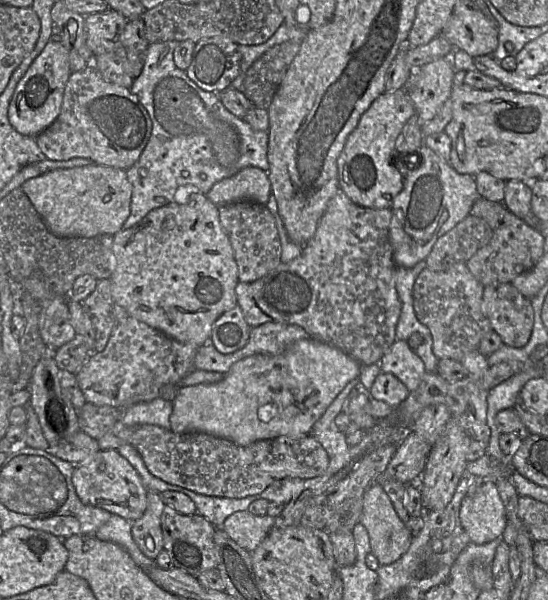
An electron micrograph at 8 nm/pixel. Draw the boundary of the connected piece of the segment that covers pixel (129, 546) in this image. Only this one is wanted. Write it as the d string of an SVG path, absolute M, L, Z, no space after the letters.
M117 514L111 515L97 530L95 537L121 546L143 570L148 570L156 564L155 560L145 556L136 544L132 535L132 522Z

